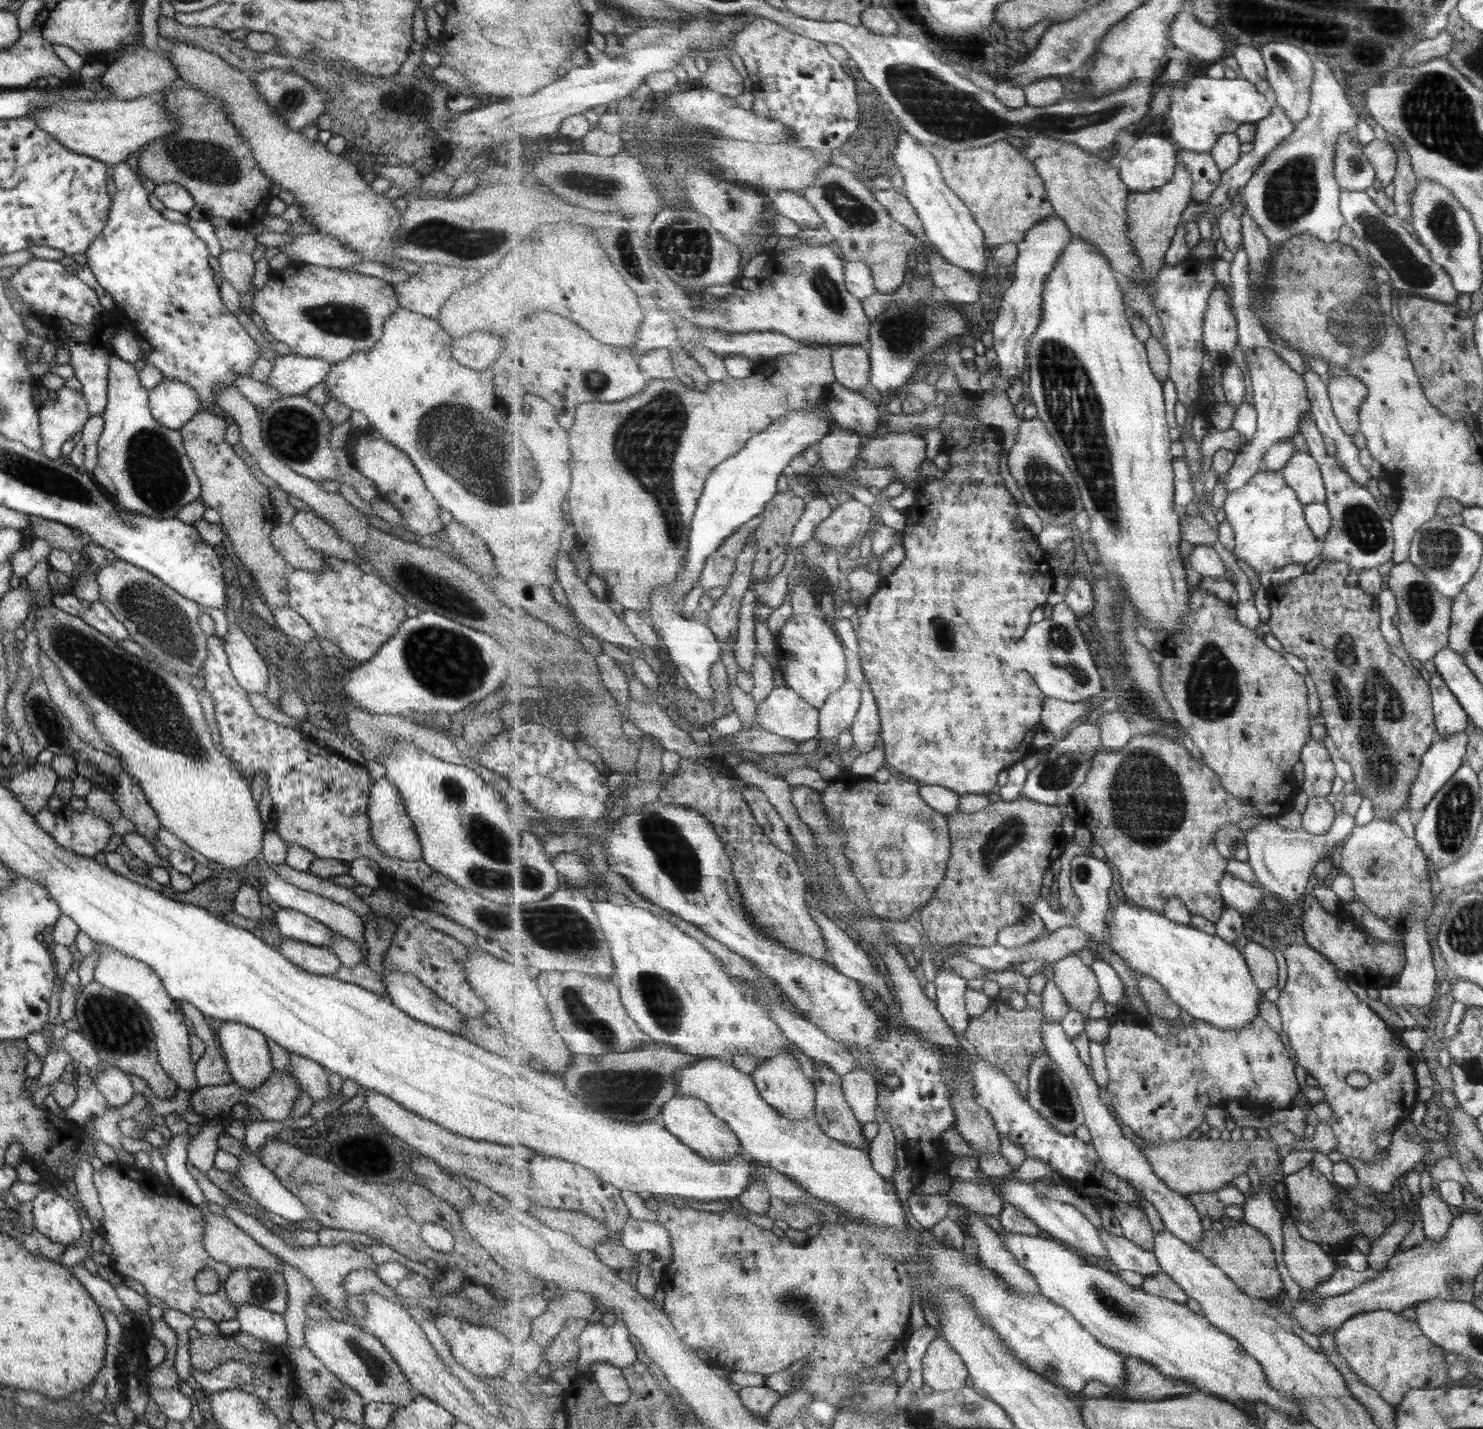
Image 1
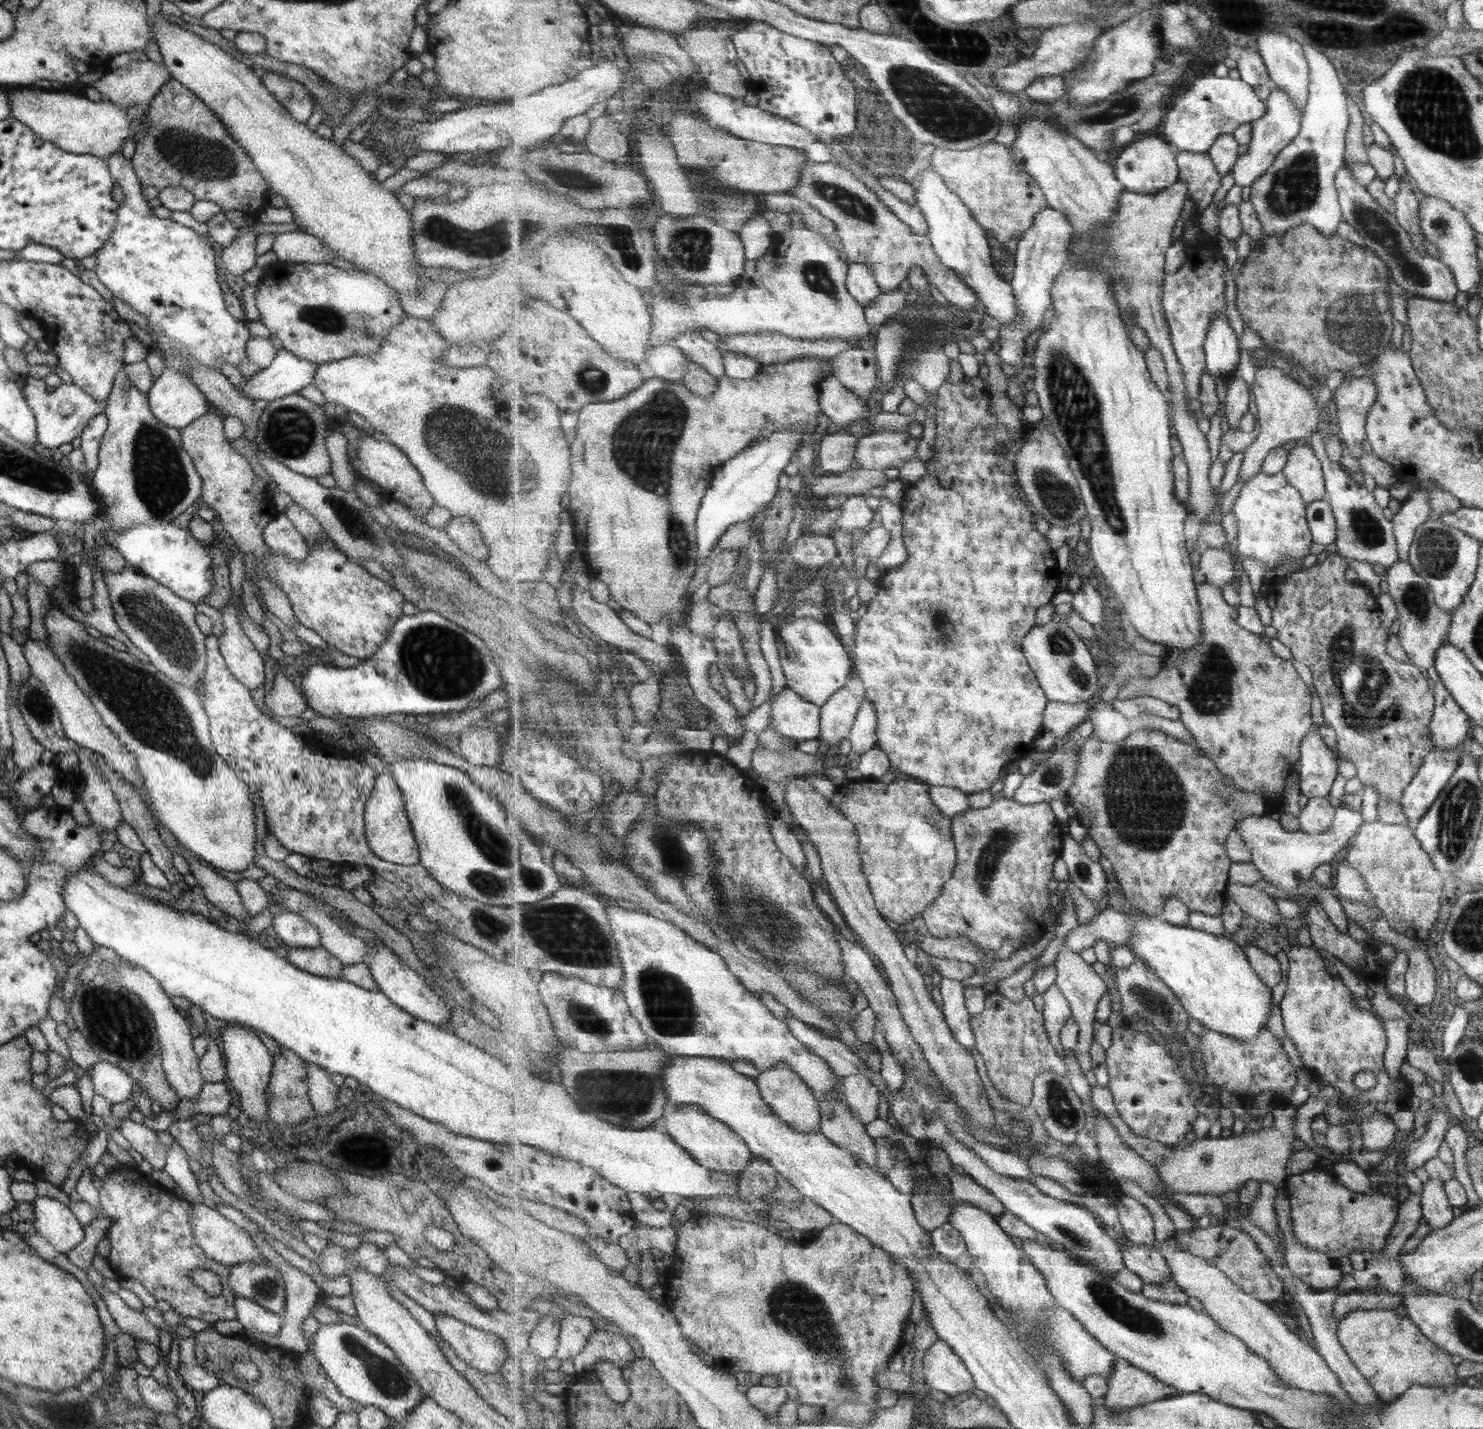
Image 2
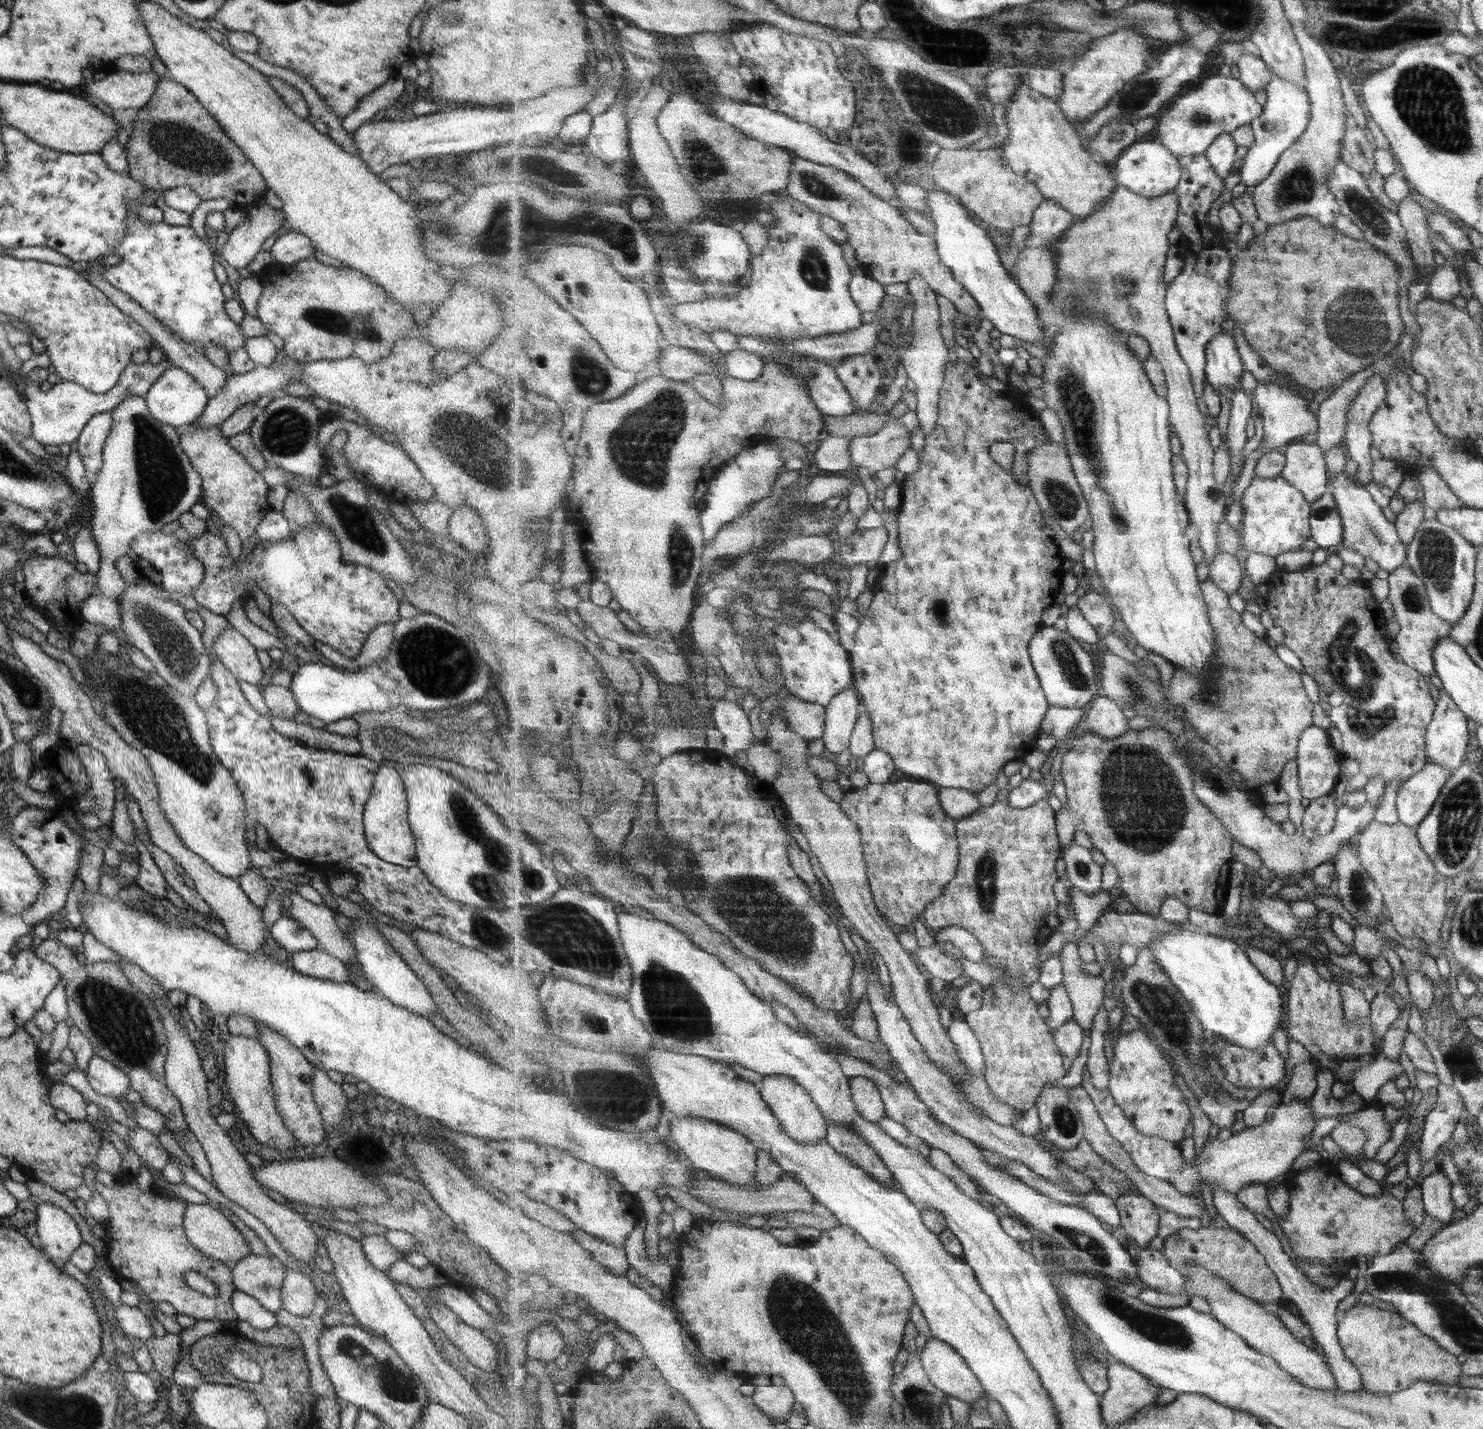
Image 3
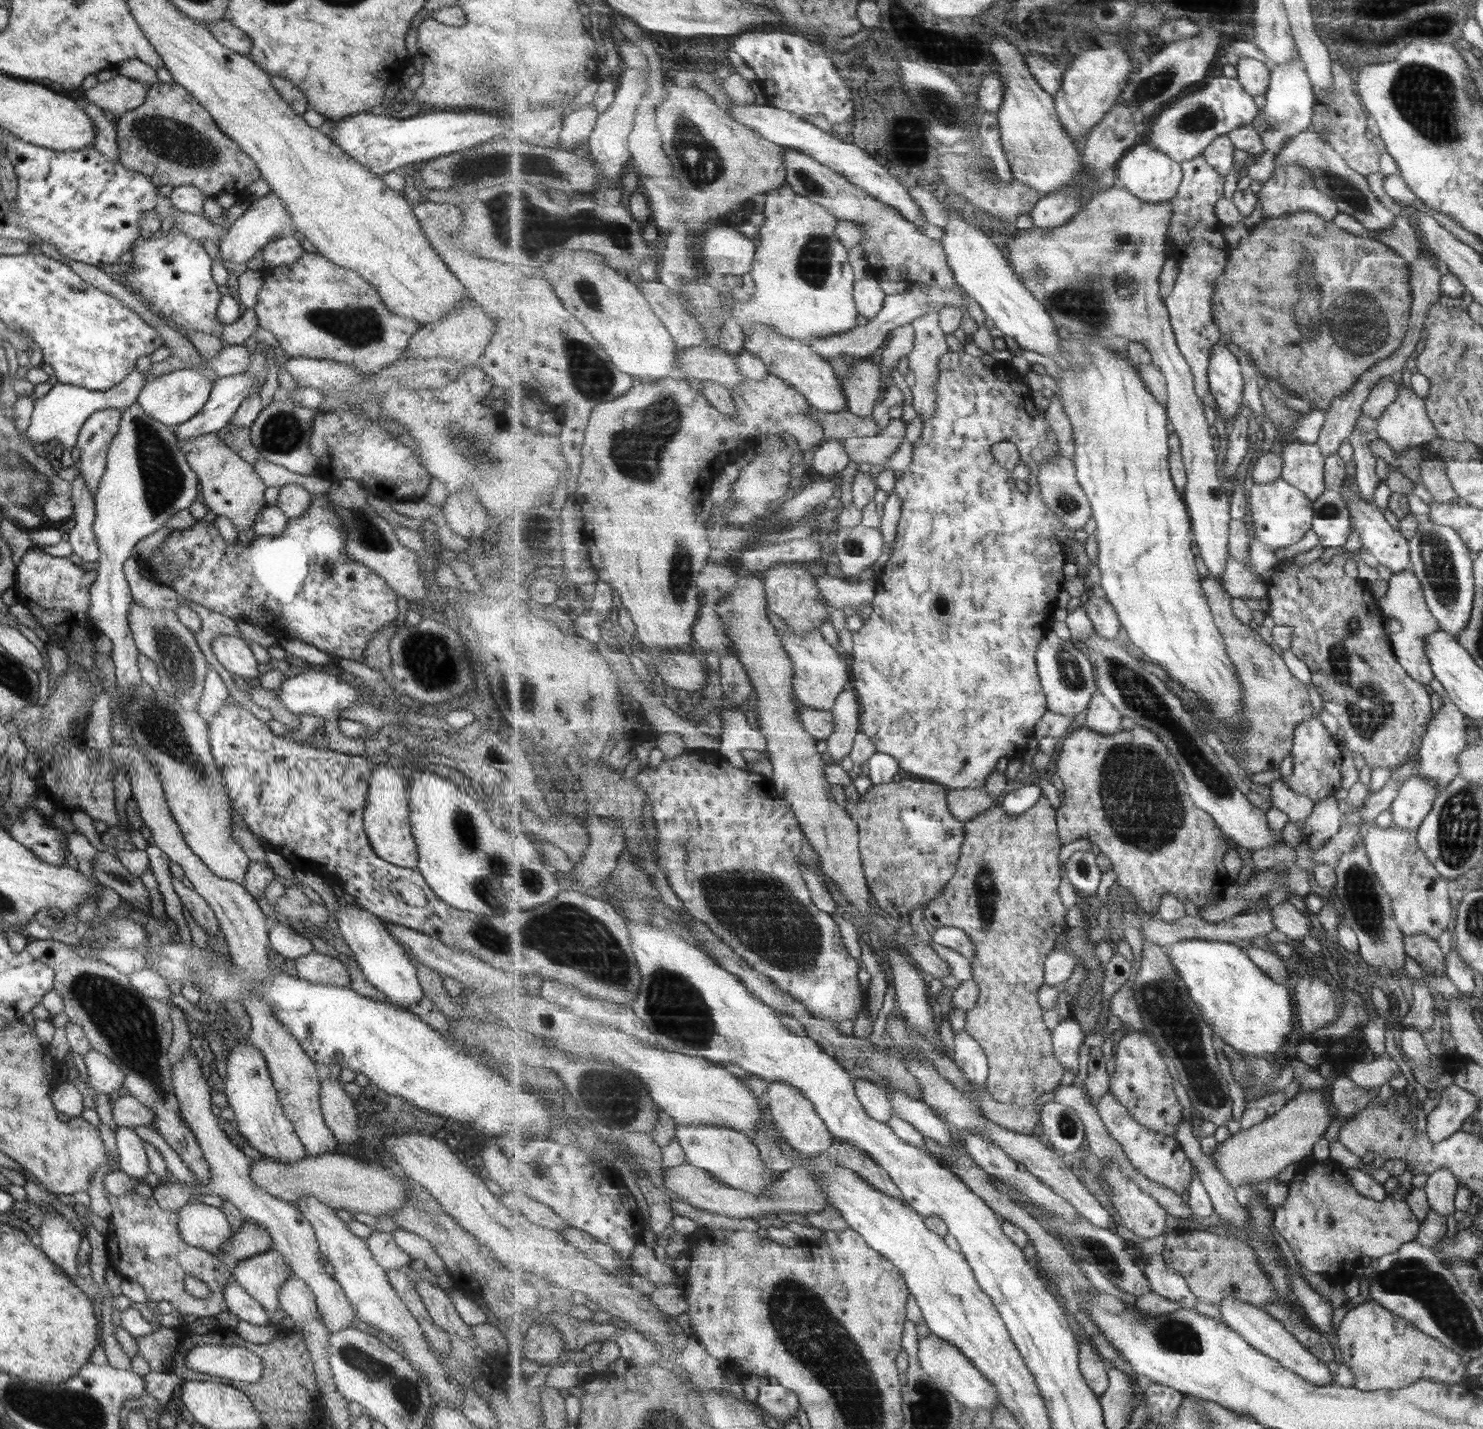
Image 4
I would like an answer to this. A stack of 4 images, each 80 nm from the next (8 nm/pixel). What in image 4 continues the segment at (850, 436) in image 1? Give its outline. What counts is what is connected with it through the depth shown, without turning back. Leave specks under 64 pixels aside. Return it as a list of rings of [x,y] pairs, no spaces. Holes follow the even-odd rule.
[[[829,439],[823,441],[814,452],[812,466],[822,479],[831,481],[841,470],[845,470],[851,461],[842,439]]]

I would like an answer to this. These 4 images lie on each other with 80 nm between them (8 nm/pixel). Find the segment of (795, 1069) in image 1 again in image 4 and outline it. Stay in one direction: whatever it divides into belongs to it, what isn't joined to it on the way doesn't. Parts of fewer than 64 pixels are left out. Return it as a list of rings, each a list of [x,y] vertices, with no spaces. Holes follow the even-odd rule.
[[[771,1082],[768,1087],[771,1116],[784,1140],[800,1150],[805,1155],[805,1159],[815,1159],[832,1147],[834,1138],[829,1132],[828,1126],[817,1112],[816,1106],[801,1090],[787,1082]]]

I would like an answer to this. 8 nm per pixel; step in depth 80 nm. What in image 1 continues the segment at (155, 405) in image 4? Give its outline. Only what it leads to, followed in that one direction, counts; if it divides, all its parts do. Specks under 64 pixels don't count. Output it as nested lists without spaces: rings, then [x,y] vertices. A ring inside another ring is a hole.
[[[176,378],[161,379],[149,392],[151,416],[165,428],[178,431],[200,411],[197,393]]]

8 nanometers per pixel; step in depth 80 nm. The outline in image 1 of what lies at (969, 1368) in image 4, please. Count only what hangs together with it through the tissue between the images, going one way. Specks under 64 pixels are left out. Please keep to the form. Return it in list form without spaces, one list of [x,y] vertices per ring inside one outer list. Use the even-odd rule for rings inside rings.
[[[936,1338],[923,1358],[923,1379],[927,1389],[939,1391],[963,1388],[970,1376],[964,1358],[944,1339]]]

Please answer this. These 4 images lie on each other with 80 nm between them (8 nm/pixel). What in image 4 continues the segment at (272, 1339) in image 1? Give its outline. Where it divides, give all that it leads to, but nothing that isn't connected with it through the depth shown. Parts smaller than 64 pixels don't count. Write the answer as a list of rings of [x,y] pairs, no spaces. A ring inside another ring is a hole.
[[[227,1281],[221,1289],[221,1295],[228,1312],[239,1321],[247,1321],[257,1326],[273,1323],[274,1317],[269,1316],[235,1281]]]

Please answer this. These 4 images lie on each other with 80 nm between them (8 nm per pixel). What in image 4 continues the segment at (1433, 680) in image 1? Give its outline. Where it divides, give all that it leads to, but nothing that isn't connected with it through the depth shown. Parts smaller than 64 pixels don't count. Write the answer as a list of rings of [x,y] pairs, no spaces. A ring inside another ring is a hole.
[[[1443,696],[1441,707],[1426,726],[1419,748],[1419,762],[1416,764],[1418,774],[1436,782],[1437,790],[1445,788],[1458,774],[1457,754],[1467,746],[1465,729],[1464,715],[1448,700],[1447,696]]]

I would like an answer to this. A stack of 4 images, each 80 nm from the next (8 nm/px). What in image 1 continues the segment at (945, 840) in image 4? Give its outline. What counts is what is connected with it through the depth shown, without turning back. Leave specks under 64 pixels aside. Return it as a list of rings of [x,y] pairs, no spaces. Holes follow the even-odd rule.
[[[895,772],[885,783],[843,773],[821,794],[825,814],[848,836],[844,851],[870,898],[873,912],[888,920],[909,920],[915,910],[921,910],[932,900],[937,887],[945,880],[952,858],[949,816],[929,806],[921,796],[920,784]],[[886,846],[902,850],[906,871],[899,878],[892,879],[880,873],[878,855]]]

